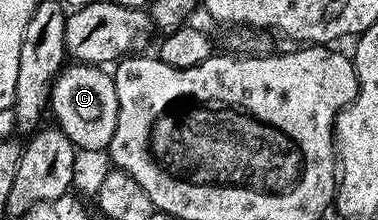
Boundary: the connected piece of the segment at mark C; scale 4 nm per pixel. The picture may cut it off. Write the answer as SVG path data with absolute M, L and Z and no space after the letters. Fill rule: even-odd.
M66 64L53 80L48 108L51 117L53 113L57 120L54 121L56 128L61 129L78 150L86 149L89 153L108 150L115 135L115 123L119 123L119 95L115 95L112 72L96 65Z

